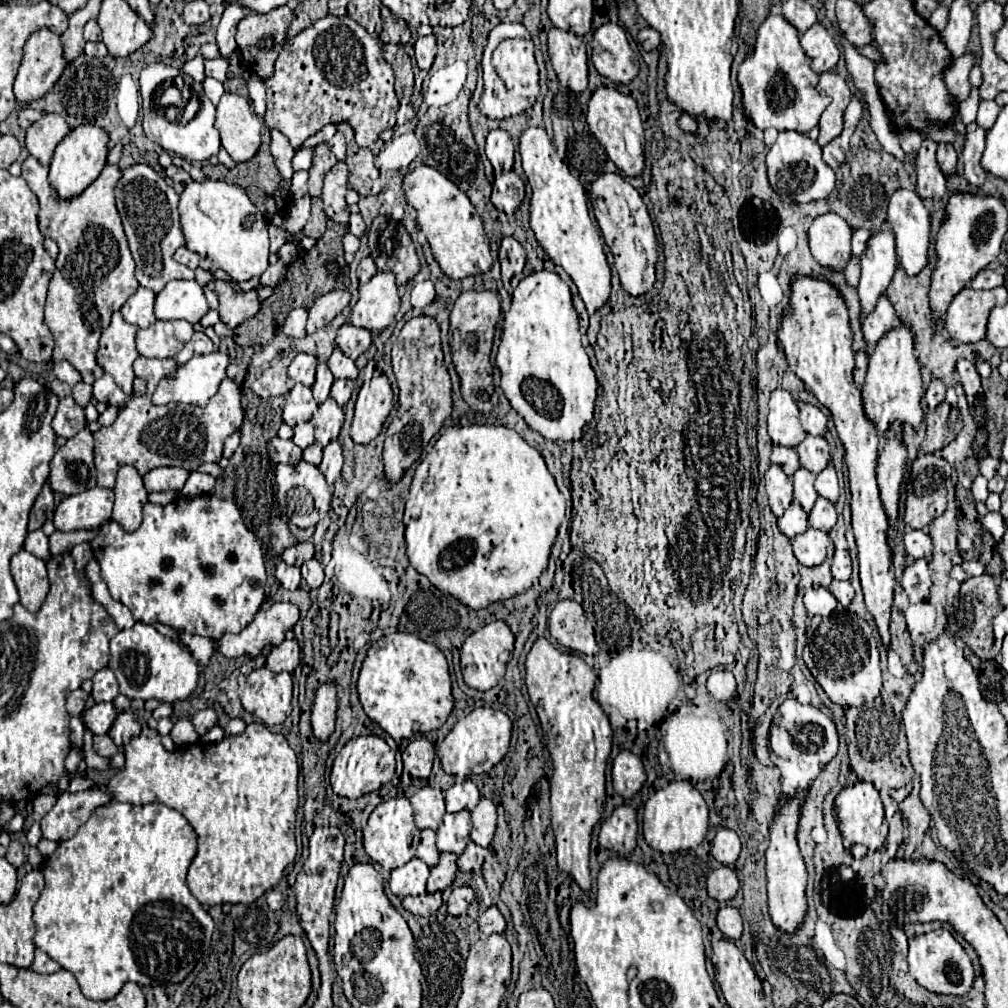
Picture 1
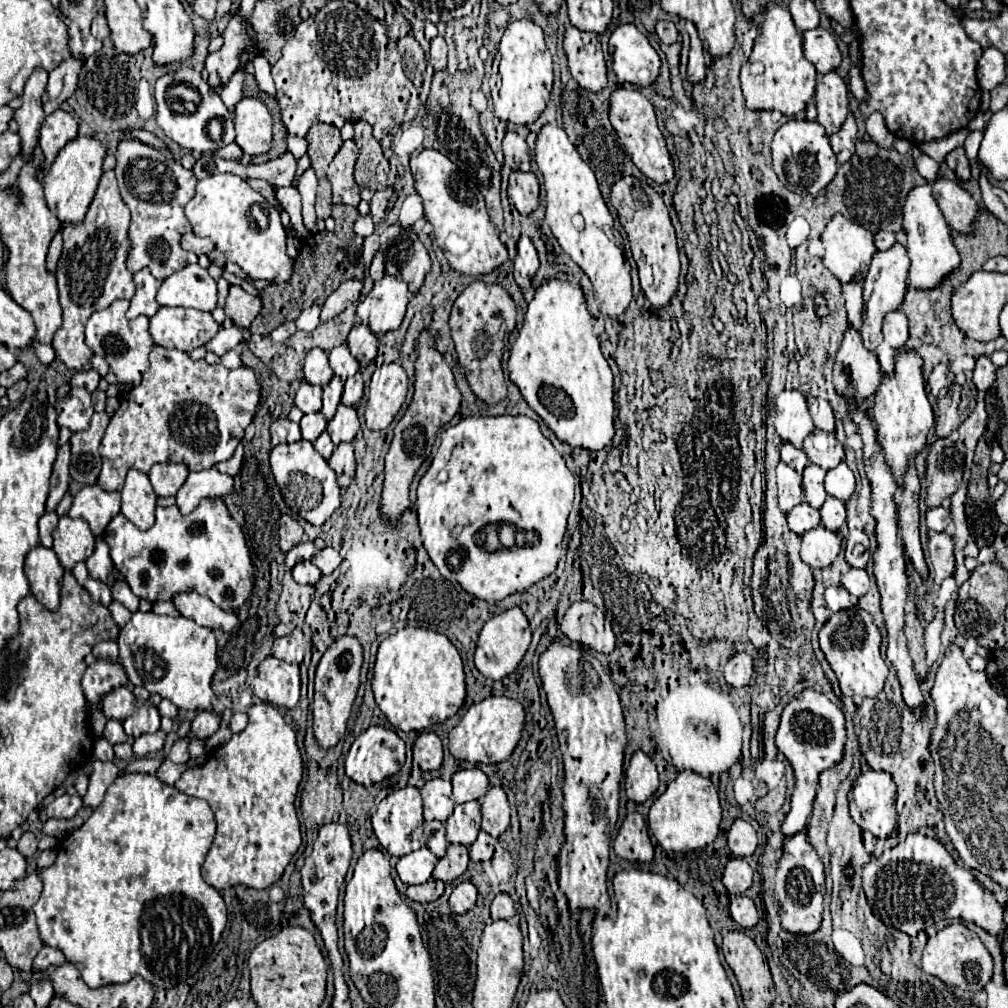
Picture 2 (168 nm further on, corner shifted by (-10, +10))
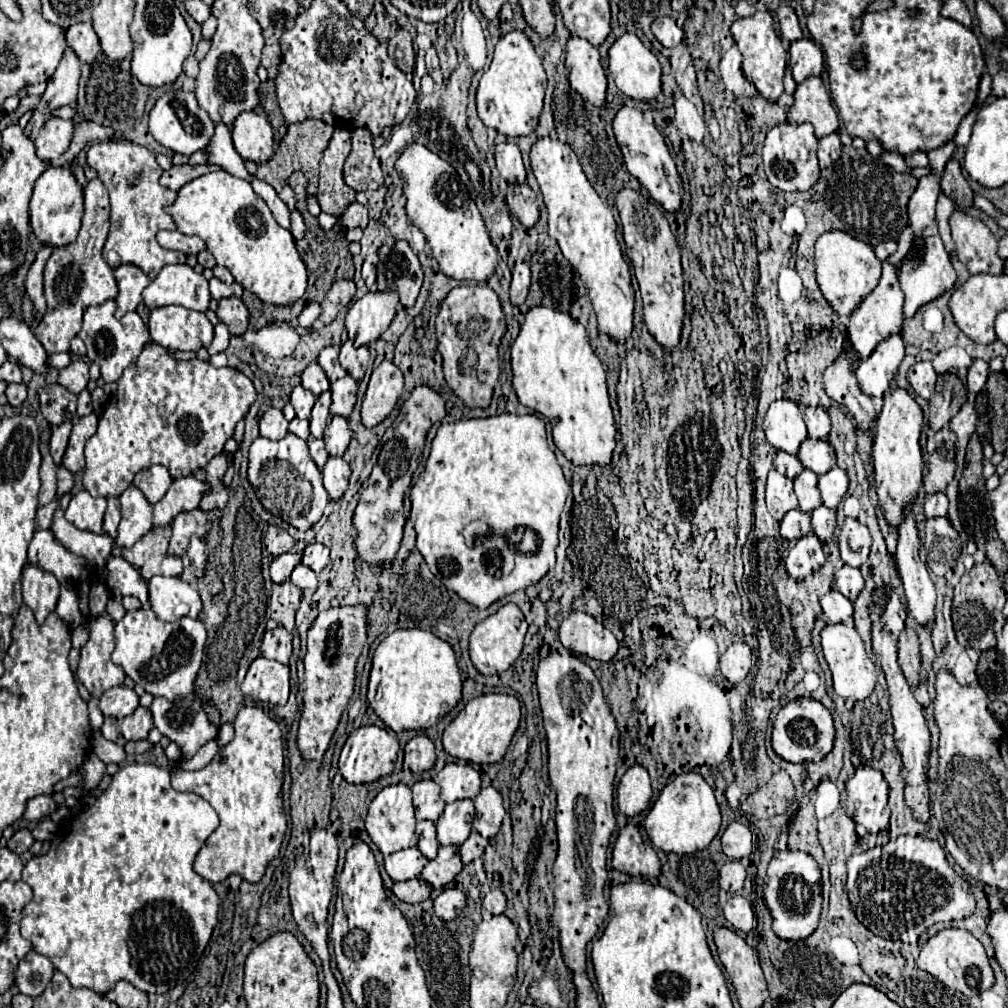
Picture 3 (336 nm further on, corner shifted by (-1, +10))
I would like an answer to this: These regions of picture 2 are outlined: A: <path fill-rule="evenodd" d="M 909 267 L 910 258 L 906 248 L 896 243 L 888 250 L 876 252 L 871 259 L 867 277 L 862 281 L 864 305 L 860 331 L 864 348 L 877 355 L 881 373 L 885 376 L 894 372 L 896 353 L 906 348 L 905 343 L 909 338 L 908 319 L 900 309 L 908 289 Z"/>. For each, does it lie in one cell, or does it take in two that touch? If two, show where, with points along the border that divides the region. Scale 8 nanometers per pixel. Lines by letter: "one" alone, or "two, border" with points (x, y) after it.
A: two, border (899, 309), (891, 311), (882, 320), (882, 340), (874, 351)

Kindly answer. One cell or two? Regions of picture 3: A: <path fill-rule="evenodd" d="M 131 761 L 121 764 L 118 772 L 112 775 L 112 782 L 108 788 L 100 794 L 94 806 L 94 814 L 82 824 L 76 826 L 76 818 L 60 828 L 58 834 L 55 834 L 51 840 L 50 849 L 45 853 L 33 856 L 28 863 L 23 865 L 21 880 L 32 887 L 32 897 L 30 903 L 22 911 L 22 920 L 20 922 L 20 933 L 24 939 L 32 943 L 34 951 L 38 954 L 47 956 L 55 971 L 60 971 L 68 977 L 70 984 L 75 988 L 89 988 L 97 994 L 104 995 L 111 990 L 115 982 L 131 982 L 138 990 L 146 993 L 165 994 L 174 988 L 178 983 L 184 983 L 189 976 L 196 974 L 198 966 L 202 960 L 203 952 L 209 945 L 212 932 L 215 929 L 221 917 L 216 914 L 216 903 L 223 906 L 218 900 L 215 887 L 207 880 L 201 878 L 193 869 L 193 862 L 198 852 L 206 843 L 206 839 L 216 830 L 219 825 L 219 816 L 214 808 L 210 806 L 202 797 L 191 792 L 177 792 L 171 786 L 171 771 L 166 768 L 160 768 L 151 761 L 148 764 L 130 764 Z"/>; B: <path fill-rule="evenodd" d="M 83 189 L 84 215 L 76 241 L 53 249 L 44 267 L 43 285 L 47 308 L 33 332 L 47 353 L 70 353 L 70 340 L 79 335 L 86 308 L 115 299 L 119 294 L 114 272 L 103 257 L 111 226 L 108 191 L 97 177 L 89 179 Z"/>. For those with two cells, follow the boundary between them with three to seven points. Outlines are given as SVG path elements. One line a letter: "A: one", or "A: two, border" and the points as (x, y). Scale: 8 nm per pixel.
A: one
B: one

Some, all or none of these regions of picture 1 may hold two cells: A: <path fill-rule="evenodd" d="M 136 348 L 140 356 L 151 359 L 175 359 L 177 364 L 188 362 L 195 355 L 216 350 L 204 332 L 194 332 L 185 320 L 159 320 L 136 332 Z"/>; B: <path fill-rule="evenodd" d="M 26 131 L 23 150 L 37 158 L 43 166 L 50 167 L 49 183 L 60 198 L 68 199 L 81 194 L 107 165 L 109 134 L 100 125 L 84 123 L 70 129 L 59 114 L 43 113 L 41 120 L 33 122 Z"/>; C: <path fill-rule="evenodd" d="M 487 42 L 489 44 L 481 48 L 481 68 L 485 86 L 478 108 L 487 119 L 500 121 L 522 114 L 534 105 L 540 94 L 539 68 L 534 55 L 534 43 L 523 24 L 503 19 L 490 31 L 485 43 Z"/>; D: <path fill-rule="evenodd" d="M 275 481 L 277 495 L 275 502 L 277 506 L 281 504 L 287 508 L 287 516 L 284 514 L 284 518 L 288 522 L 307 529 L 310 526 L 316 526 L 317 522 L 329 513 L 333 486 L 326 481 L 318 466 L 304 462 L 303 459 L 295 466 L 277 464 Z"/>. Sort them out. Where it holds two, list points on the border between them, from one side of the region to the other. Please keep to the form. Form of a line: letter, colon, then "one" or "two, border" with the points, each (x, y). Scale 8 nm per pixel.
A: two, border (194, 332), (188, 342), (176, 354), (175, 358)
B: two, border (70, 129), (56, 145), (49, 163), (50, 166)
C: one
D: one

